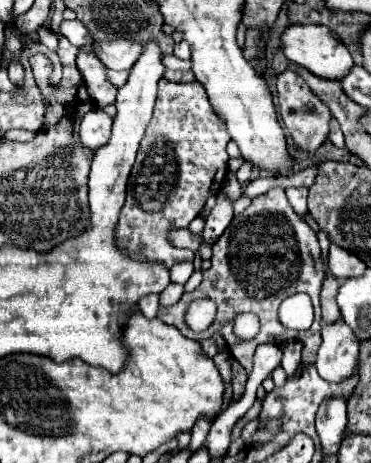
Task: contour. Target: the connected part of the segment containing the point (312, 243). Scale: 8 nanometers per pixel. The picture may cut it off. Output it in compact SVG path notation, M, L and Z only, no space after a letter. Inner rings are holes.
M272 188L270 192L256 196L252 204L230 222L230 228L218 238L218 242L212 246L212 266L204 270L202 284L180 298L178 304L160 308L158 318L164 322L176 326L182 334L194 340L204 340L210 338L214 330L220 330L228 342L228 348L232 356L244 366L244 370L250 374L252 372L252 358L256 346L236 346L236 336L230 336L230 320L236 316L236 312L252 312L258 314L260 318L260 336L256 336L258 344L284 344L288 340L298 338L298 332L288 330L280 324L278 320L278 306L284 298L296 294L296 292L306 292L312 298L314 304L314 324L310 330L302 332L302 362L312 364L314 356L318 352L320 344L320 286L326 274L326 266L320 260L320 246L314 230L292 210L288 204L288 198L282 188ZM198 298L208 298L216 302L216 318L206 328L204 332L194 332L190 326L184 322L184 314L190 306L190 302Z

